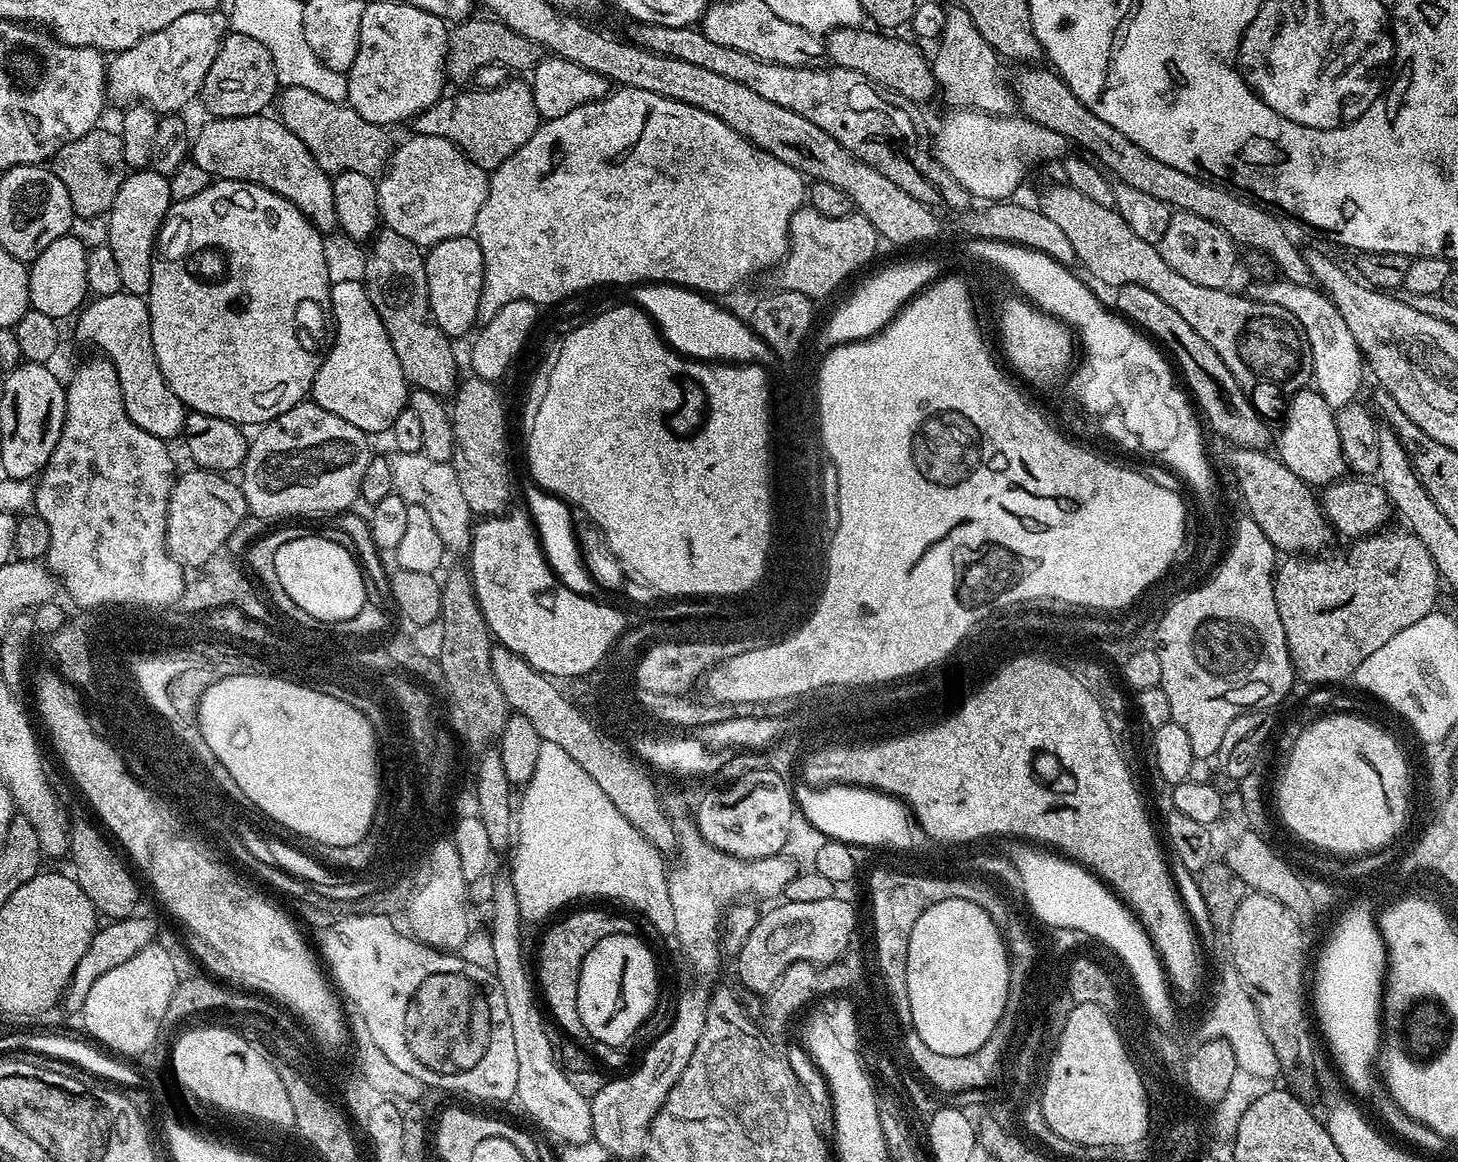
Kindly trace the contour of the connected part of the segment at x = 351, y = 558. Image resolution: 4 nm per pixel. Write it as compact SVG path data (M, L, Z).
M305 534L302 538L286 542L282 550L274 554L274 567L278 569L278 578L286 594L290 594L290 598L294 598L307 614L324 618L328 623L350 620L366 605L366 577L357 557L341 544L336 540L327 540L324 536Z

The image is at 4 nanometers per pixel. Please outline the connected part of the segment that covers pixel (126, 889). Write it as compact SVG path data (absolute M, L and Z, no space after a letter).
M80 820L77 824L75 821L71 825L70 861L72 860L73 866L76 867L74 879L78 882L78 886L82 886L86 898L90 898L90 902L101 917L123 918L131 916L137 911L136 880L132 877L133 869L129 867L125 857L111 843L108 845L100 837L101 829L95 823L93 824L87 824L86 821Z

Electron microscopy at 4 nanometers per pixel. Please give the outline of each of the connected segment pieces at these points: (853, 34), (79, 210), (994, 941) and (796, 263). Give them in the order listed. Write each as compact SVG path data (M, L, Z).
M836 28L827 33L825 49L829 61L840 68L848 68L856 73L861 73L872 83L889 90L898 92L905 101L924 102L937 95L936 78L932 73L932 65L924 56L920 47L913 41L902 38L894 39L890 34L885 34L873 29L859 28Z
M104 126L91 128L82 138L74 138L66 142L50 161L52 173L62 178L62 186L66 186L66 194L70 194L70 206L77 217L92 220L95 216L107 217L114 206L114 197L118 194L118 186L122 186L130 169L123 157L123 142L119 131L107 132Z
M948 900L930 905L914 925L909 938L906 986L909 990L912 1025L934 1054L970 1054L1001 1027L1008 990L1005 969L1009 965L1008 945L982 906L972 901Z
M810 206L797 210L792 215L792 221L788 227L788 254L779 265L781 289L798 294L806 294L813 302L820 302L823 296L828 296L847 276L855 274L859 268L864 268L876 256L876 240L878 233L876 228L861 212L853 210L846 218L826 218L818 214Z

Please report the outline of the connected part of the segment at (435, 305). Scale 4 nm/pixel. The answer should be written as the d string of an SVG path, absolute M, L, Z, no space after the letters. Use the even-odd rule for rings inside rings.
M475 235L446 238L431 245L427 249L424 261L432 321L450 338L464 336L468 331L471 333L478 324L476 311L484 281L482 246L478 246Z

